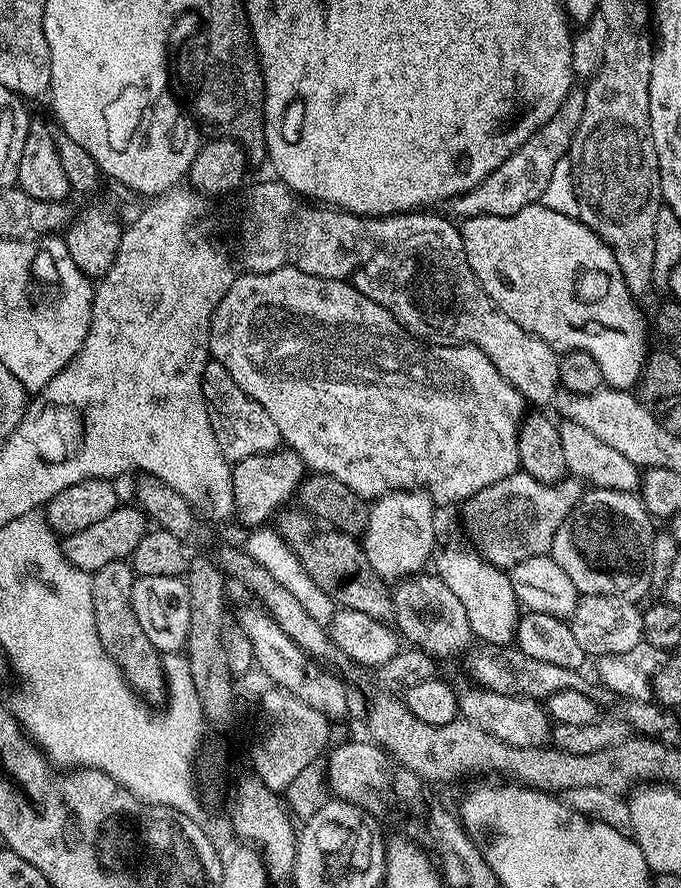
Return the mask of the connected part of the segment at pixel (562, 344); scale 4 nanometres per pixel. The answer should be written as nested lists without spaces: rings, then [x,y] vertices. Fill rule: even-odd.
[[[542,202],[526,206],[522,210],[518,210],[518,214],[513,216],[475,216],[463,221],[459,225],[459,229],[462,234],[462,246],[466,250],[466,262],[469,270],[472,271],[474,278],[482,286],[484,293],[491,298],[492,305],[503,316],[518,322],[518,326],[522,326],[522,330],[526,330],[531,336],[537,336],[539,340],[556,349],[557,353],[565,354],[572,351],[585,351],[586,354],[590,354],[598,366],[601,367],[601,378],[607,387],[632,390],[639,385],[640,378],[644,375],[644,365],[648,363],[650,351],[648,332],[650,336],[650,324],[649,321],[648,324],[644,321],[643,314],[636,309],[636,304],[638,304],[637,297],[633,296],[631,290],[626,286],[624,275],[614,258],[612,248],[602,237],[594,234],[577,217],[558,214],[546,207]]]

